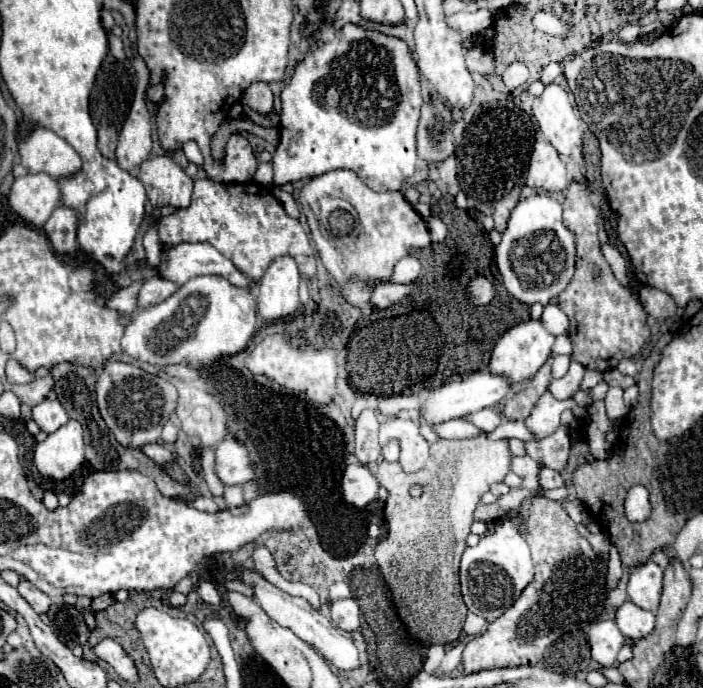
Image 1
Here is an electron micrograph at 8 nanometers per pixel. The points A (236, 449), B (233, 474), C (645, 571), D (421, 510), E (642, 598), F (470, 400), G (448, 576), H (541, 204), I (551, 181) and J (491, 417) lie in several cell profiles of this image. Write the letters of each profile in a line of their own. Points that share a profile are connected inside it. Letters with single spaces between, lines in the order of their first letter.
A B
C E
D G
F
H
I
J

